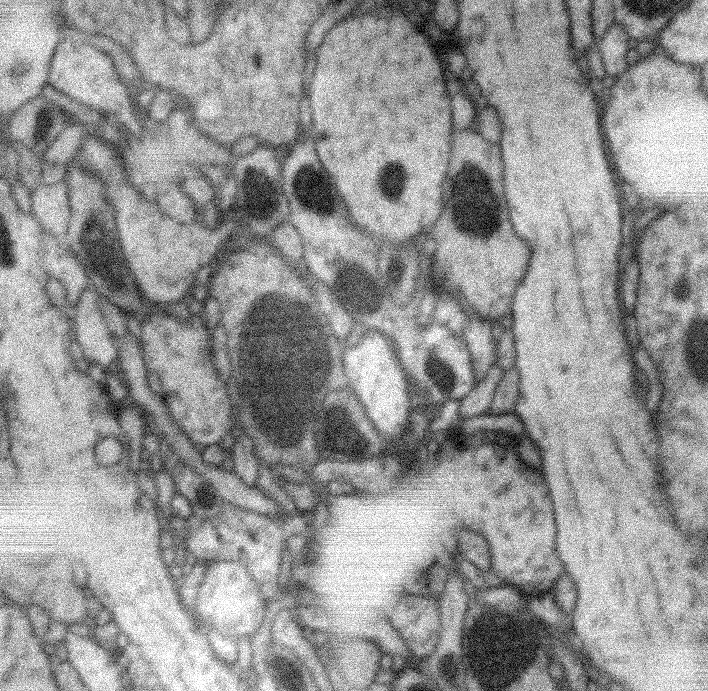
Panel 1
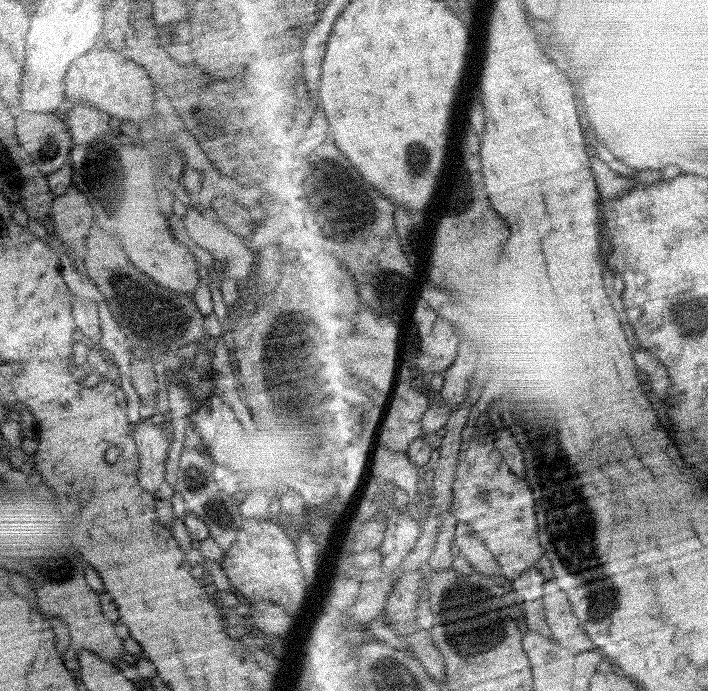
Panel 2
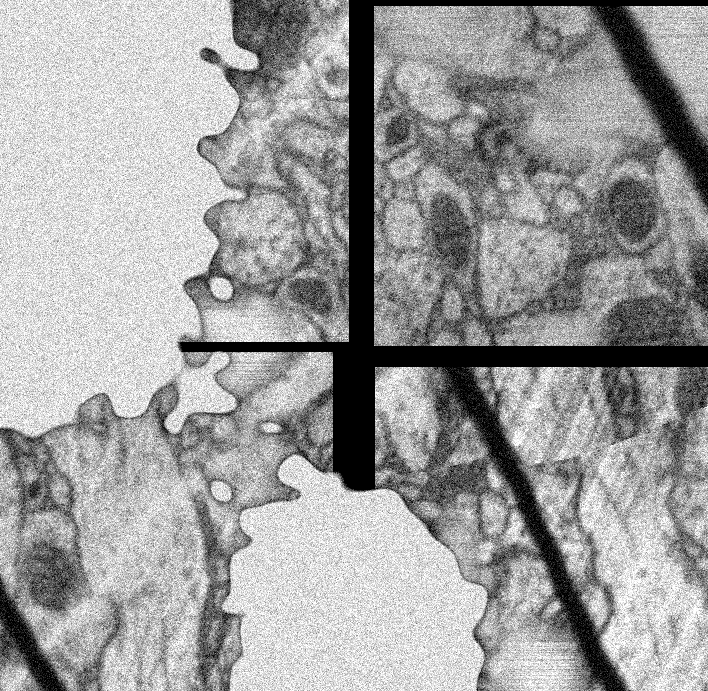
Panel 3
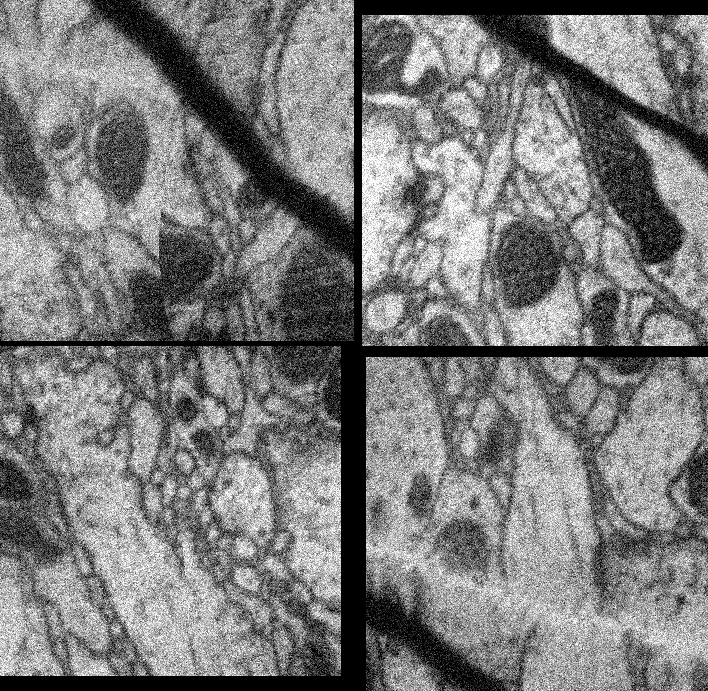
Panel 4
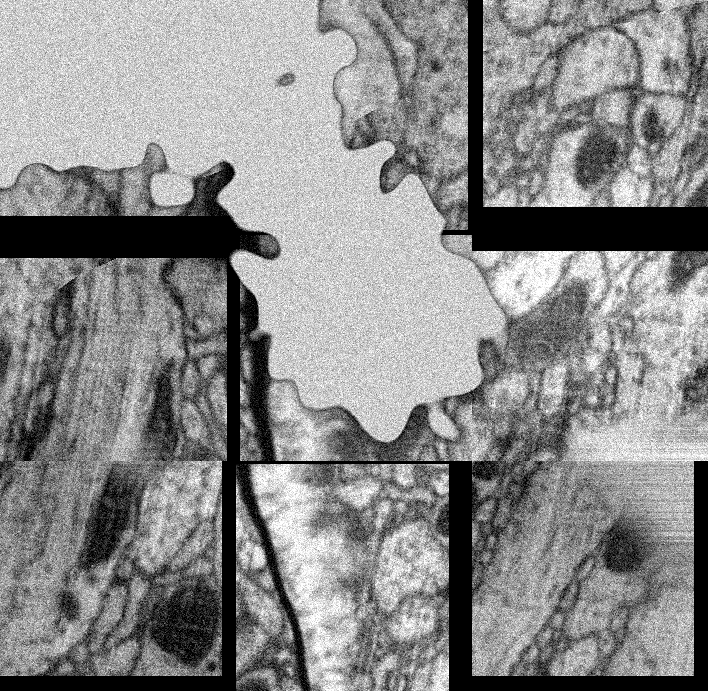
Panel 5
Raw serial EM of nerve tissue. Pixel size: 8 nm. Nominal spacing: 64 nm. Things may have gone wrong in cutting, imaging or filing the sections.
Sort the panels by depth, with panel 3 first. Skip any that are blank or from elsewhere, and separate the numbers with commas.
3, 1, 5, 2, 4

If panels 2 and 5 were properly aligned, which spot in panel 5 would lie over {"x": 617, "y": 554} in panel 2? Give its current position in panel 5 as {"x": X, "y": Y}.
{"x": 54, "y": 552}

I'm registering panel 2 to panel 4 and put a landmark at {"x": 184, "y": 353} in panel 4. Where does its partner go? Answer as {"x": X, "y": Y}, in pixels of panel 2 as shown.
{"x": 189, "y": 419}

